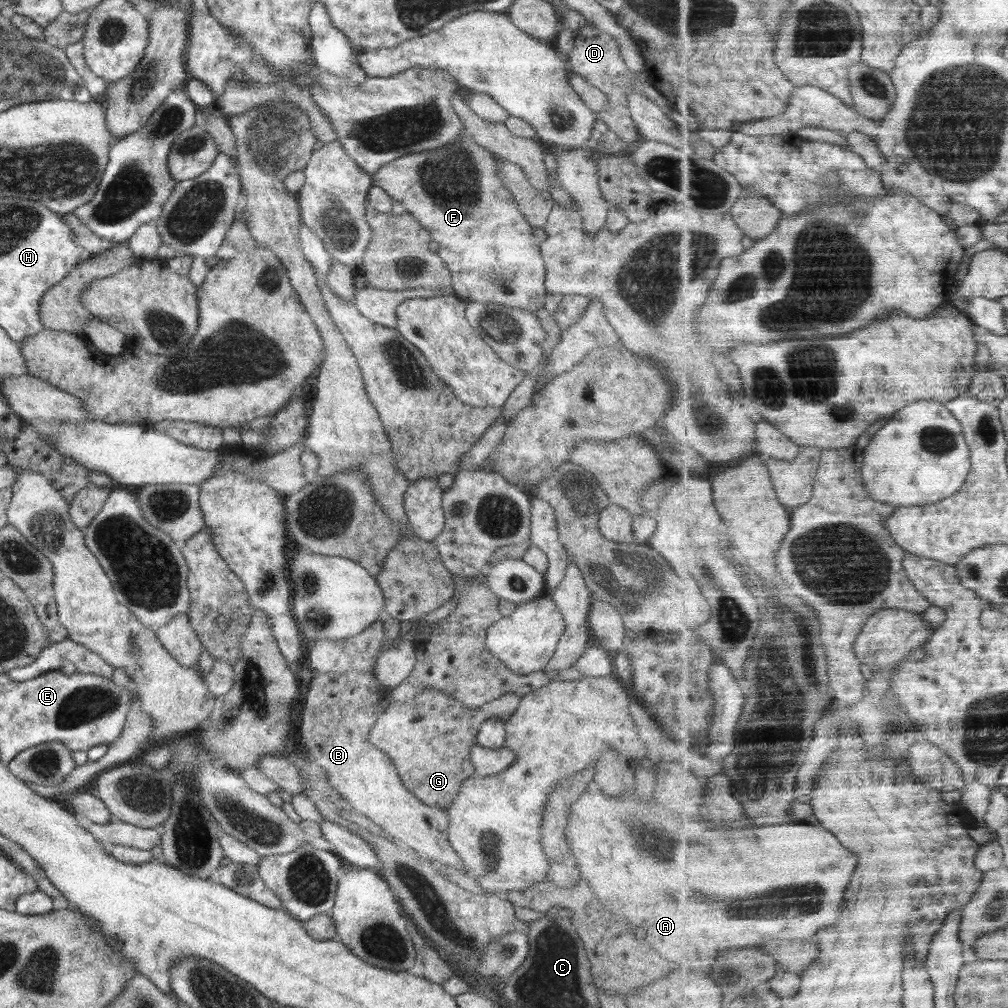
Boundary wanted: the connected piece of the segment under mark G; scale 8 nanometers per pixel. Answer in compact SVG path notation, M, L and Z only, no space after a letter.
M423 688L408 702L392 699L386 710L378 715L369 741L390 757L402 784L419 801L441 810L448 809L463 781L476 775L469 754L471 746L477 744L476 735L481 724L492 718L505 722L520 701L517 694L506 693L479 708L468 708L441 690Z

